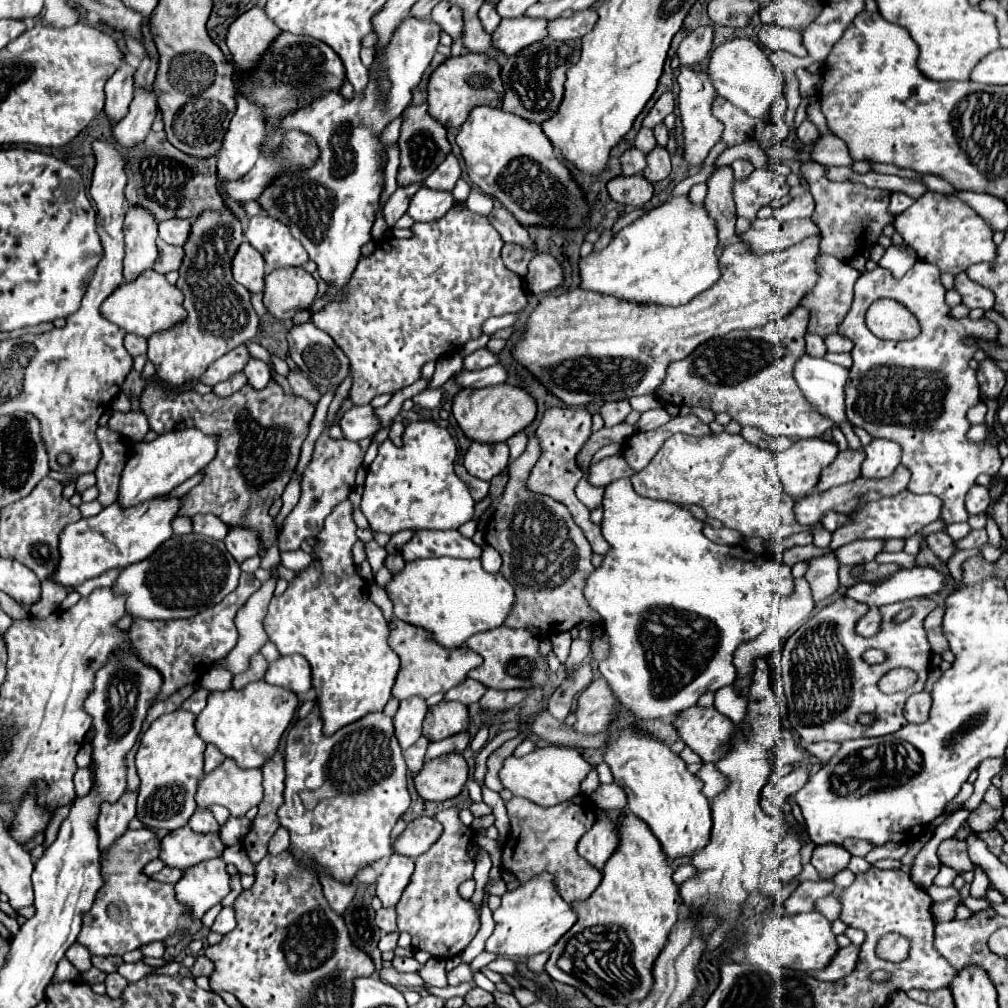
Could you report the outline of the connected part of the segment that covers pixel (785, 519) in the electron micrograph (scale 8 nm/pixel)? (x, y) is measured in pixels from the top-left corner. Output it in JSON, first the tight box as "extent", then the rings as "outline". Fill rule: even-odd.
{"extent":[633,432,801,542],"outline":[[[727,432],[721,434],[709,434],[709,436],[685,436],[675,434],[671,436],[661,450],[653,456],[653,460],[633,476],[633,488],[637,494],[657,500],[669,500],[669,502],[681,502],[681,504],[697,504],[701,506],[707,516],[717,518],[723,522],[723,526],[743,532],[747,538],[759,536],[763,540],[775,540],[781,542],[789,538],[791,534],[801,532],[801,524],[795,520],[795,500],[781,488],[781,480],[777,476],[775,468],[775,454],[767,450],[753,448],[747,444],[741,436],[733,436]]]}

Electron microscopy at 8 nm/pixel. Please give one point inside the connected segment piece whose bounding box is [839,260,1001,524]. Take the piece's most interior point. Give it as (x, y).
(917, 393)

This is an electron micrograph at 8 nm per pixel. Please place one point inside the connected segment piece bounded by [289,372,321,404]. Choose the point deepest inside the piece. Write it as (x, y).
(301, 386)

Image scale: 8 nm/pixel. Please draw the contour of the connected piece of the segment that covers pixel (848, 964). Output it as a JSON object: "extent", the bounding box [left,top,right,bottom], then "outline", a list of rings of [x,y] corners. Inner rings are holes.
{"extent":[807,944,859,982],"outline":[[[849,944],[847,948],[837,950],[837,956],[833,956],[833,960],[829,962],[829,968],[821,968],[821,972],[807,972],[807,974],[817,980],[827,980],[827,982],[841,980],[849,972],[853,972],[857,964],[857,954],[859,954],[859,948],[855,944]]]}

